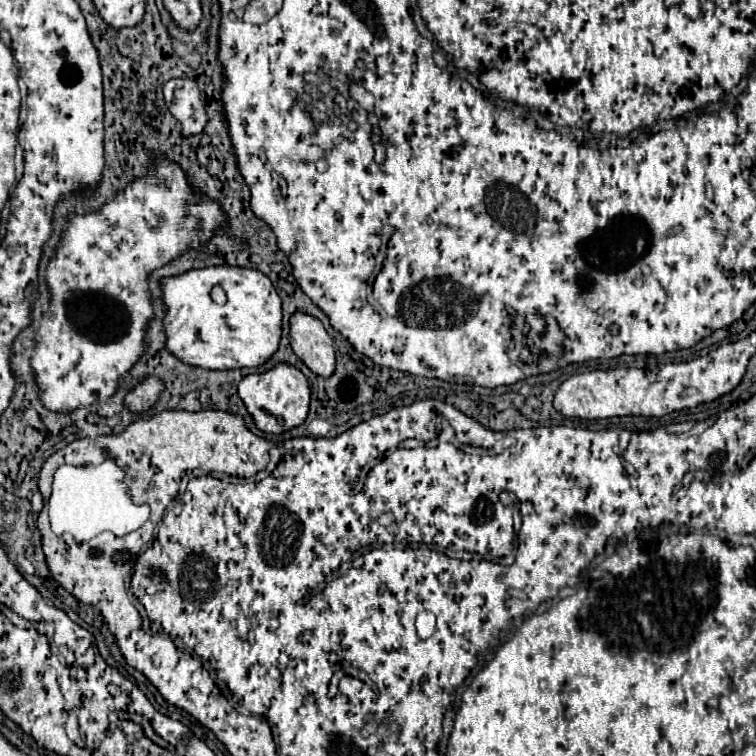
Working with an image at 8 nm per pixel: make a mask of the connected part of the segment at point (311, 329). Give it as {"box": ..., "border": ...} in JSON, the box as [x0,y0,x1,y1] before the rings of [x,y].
{"box":[290,313,334,377],"border":[[[306,313],[292,315],[290,345],[312,373],[320,377],[330,377],[334,373],[334,341],[316,317],[310,317]]]}

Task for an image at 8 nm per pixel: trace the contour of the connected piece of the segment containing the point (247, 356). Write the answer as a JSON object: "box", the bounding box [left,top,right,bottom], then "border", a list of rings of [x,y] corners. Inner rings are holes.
{"box":[162,267,282,369],"border":[[[206,267],[206,269],[192,269],[184,275],[170,277],[162,281],[164,303],[168,307],[164,327],[168,335],[166,349],[174,353],[188,365],[204,367],[204,369],[240,369],[240,367],[260,367],[264,365],[276,351],[282,339],[282,301],[272,285],[272,281],[256,271],[244,267]],[[214,285],[220,285],[228,301],[226,305],[216,305],[210,297]]]}

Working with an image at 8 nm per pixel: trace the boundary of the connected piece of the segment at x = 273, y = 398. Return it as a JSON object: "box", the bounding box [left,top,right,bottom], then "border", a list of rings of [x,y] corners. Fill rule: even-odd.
{"box":[238,363,310,435],"border":[[[280,363],[272,367],[266,373],[260,375],[246,375],[240,385],[238,385],[238,395],[244,401],[248,413],[252,415],[256,427],[264,433],[276,433],[280,435],[282,431],[290,431],[298,425],[302,425],[308,417],[308,403],[310,403],[310,387],[302,371],[288,363]],[[276,419],[284,419],[284,427],[278,427]]]}

